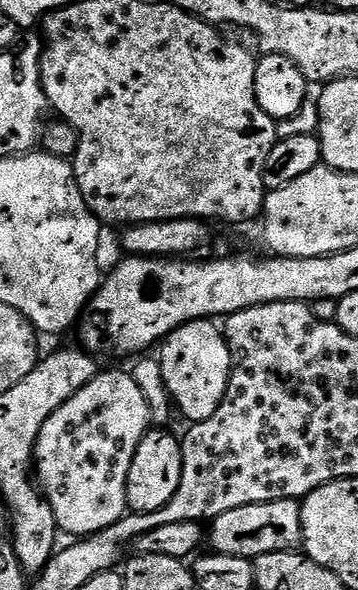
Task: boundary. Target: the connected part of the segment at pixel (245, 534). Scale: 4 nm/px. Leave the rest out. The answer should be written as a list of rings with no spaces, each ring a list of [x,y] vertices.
[[[272,501],[235,507],[235,511],[223,511],[223,515],[214,517],[208,526],[207,541],[213,544],[210,546],[214,553],[250,559],[271,555],[275,551],[296,550],[302,544],[301,506],[297,501]]]

